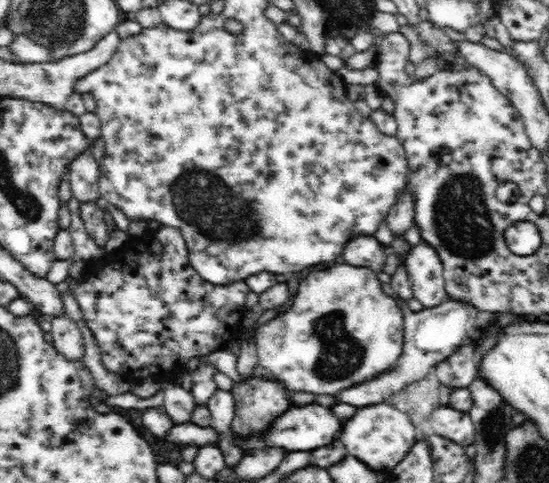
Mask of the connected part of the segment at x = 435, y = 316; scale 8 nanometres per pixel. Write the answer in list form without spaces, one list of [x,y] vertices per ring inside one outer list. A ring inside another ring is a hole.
[[[396,293],[392,295],[392,298],[396,300],[398,308],[402,310],[404,320],[403,344],[400,355],[395,364],[385,372],[372,377],[371,380],[341,389],[336,395],[332,395],[339,403],[360,407],[386,401],[388,397],[404,389],[412,381],[420,381],[441,361],[448,359],[484,324],[485,315],[474,304],[456,300],[456,297],[448,297],[448,300],[440,302],[440,305],[423,308],[418,312],[412,311],[404,299],[398,299]]]

